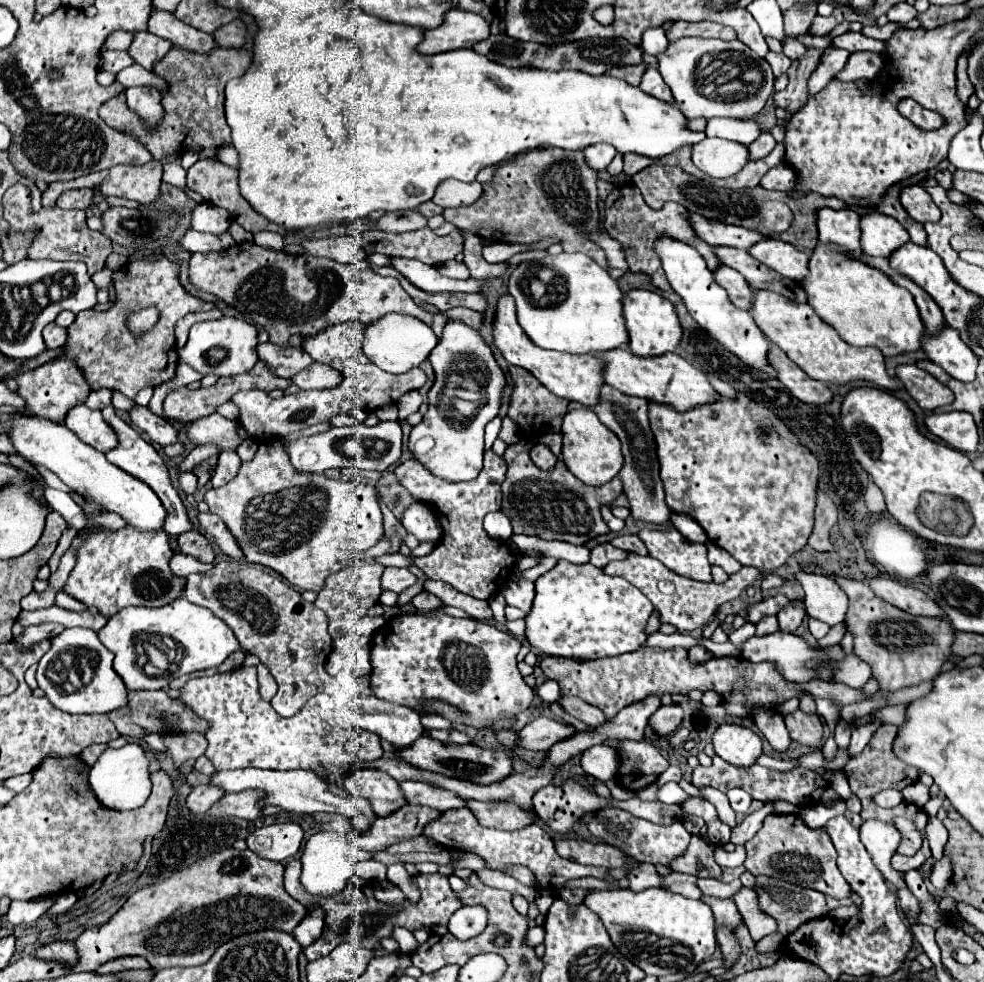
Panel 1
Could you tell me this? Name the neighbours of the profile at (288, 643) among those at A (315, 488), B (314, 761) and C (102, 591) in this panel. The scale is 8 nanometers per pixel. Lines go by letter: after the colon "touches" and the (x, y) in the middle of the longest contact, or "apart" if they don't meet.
A: touches (254, 564)
B: touches (295, 713)
C: touches (184, 586)

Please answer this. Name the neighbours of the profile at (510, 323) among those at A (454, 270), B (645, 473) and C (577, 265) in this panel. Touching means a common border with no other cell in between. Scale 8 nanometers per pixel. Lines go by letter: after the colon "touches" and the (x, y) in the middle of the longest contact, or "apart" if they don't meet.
A: apart
B: touches (598, 396)
C: touches (533, 341)

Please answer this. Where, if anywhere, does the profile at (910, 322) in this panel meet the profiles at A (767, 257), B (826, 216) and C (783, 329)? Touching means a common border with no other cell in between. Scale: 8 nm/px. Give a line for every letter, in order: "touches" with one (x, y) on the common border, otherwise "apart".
A: touches (807, 267)
B: touches (838, 245)
C: touches (838, 333)

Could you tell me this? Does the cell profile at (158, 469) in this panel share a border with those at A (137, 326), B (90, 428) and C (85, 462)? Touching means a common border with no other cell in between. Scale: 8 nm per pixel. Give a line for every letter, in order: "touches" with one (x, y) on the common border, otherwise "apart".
A: apart
B: touches (111, 428)
C: touches (144, 483)

